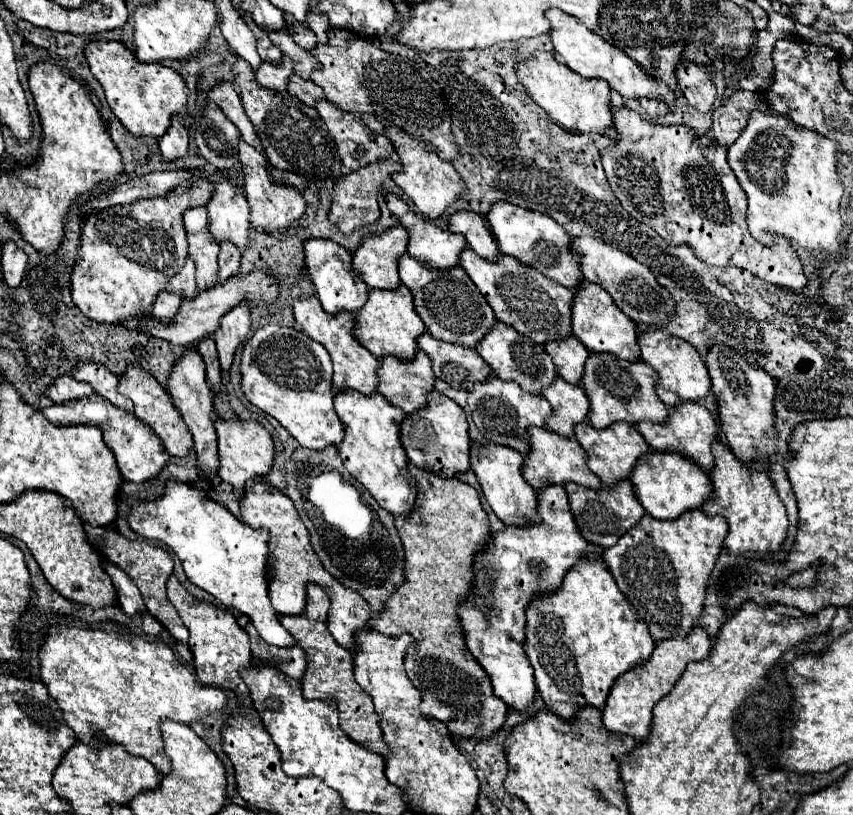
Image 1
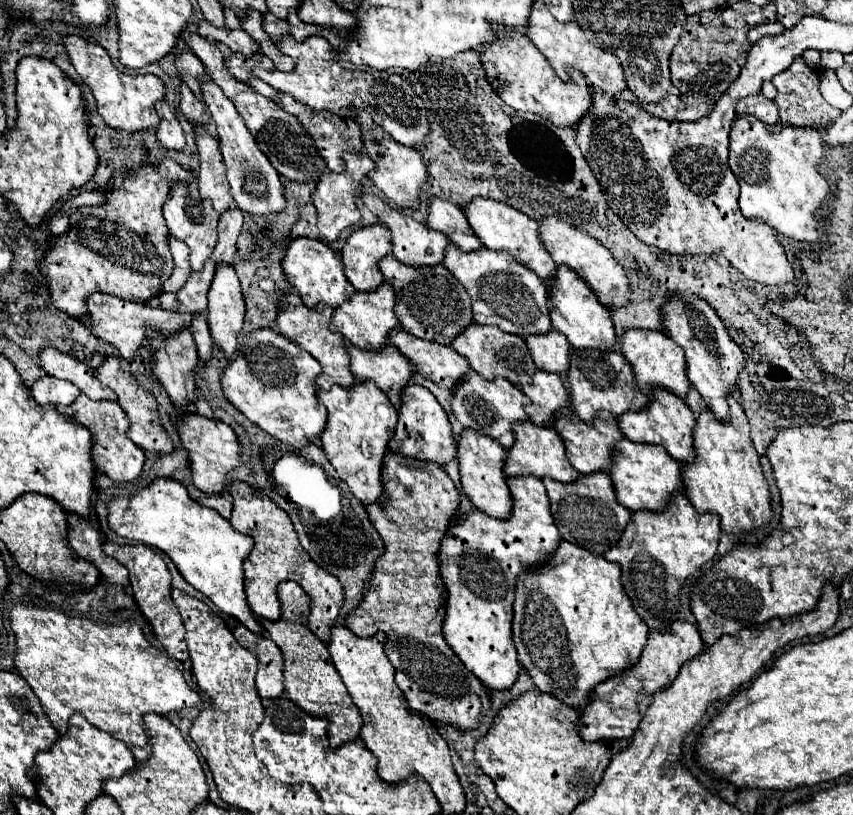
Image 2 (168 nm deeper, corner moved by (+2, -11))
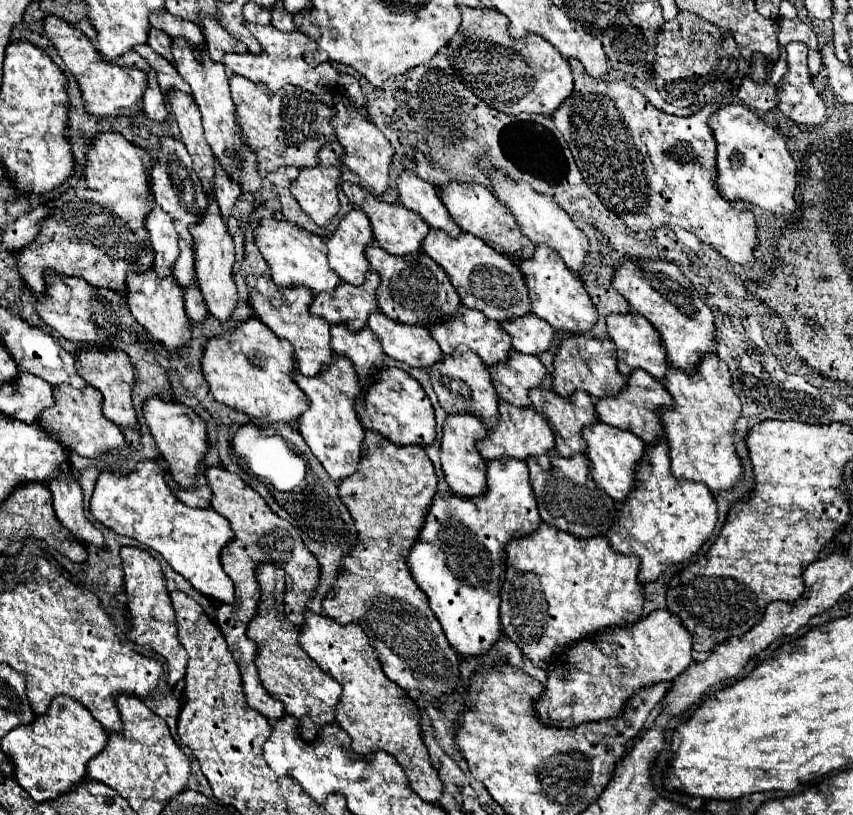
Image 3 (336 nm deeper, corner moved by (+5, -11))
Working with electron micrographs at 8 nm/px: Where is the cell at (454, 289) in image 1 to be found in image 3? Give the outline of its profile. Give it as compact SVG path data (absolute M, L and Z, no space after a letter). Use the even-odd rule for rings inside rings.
M368 246L366 256L370 268L380 274L382 284L378 288L378 306L380 310L398 324L418 324L424 328L434 326L442 318L450 318L458 314L460 298L450 284L446 272L426 254L418 252L414 256L392 256L378 246Z

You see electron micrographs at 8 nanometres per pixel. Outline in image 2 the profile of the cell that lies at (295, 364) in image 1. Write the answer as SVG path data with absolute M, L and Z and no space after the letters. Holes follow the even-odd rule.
M259 328L247 334L235 360L221 372L221 388L227 402L233 404L241 414L245 414L253 424L257 424L261 430L265 430L285 446L299 450L307 446L311 438L319 436L321 430L325 428L327 408L315 396L317 392L315 378L319 374L321 374L321 366L309 352L305 352L301 346L293 344L291 340L275 332L273 328Z

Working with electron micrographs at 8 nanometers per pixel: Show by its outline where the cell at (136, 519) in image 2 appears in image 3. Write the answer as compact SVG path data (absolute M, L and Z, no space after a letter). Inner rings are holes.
M140 462L136 472L124 478L102 472L90 500L90 512L98 522L116 534L134 538L160 552L166 562L200 594L220 604L236 602L234 584L220 562L222 548L234 540L230 522L210 508L202 510L182 504L166 484L164 470L158 462Z

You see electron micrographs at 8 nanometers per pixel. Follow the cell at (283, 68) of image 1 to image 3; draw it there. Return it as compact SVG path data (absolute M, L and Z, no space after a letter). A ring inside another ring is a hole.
M202 12L200 22L202 22L202 32L204 32L206 44L208 44L208 54L214 62L222 62L226 52L236 52L236 54L248 52L248 48L242 42L238 42L236 38L232 38L214 18L210 18Z

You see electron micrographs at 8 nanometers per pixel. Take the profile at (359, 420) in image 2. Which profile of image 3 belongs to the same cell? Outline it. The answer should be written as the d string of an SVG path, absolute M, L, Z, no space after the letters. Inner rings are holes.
M334 354L330 368L326 368L322 376L308 378L300 372L294 372L294 380L310 398L310 408L302 412L298 420L298 430L310 446L310 450L314 452L314 456L324 466L324 470L330 474L330 478L342 482L344 478L358 472L360 448L366 432L356 414L356 398L362 394L356 368L354 364L350 364L350 360L342 360L338 354Z

